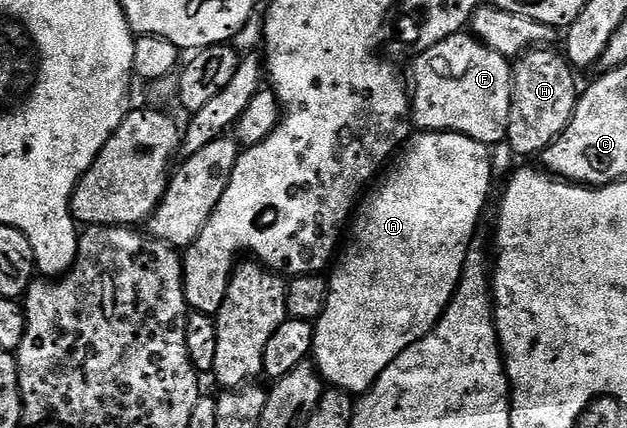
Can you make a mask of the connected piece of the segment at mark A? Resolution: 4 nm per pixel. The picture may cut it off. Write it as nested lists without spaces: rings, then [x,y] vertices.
[[[416,132],[398,157],[386,170],[387,178],[385,173],[360,200],[349,225],[349,236],[329,273],[329,299],[325,311],[314,322],[315,368],[328,386],[352,395],[366,393],[381,371],[401,355],[405,348],[403,333],[415,329],[415,309],[438,310],[439,297],[450,299],[455,294],[467,248],[476,236],[479,216],[491,193],[493,174],[488,146],[460,133]]]

